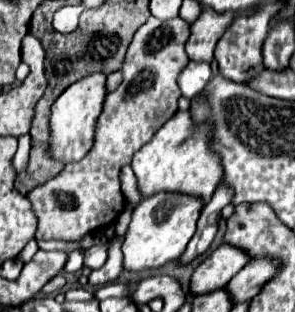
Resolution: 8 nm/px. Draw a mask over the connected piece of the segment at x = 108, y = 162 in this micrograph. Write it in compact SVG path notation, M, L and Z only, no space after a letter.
M151 17L137 29L121 67L123 83L105 97L89 155L85 155L85 159L81 161L67 163L57 177L25 195L37 217L37 241L77 241L91 231L115 223L125 203L119 187L121 167L131 163L133 155L145 143L149 143L157 129L165 125L165 121L169 121L177 111L177 101L181 97L177 77L189 63L189 57L185 53L187 37L189 23L185 23L181 17L169 21Z

